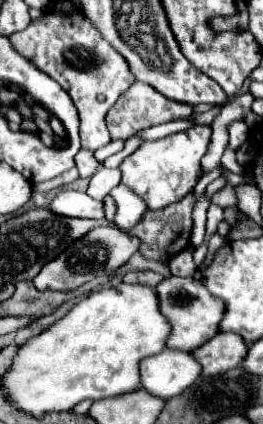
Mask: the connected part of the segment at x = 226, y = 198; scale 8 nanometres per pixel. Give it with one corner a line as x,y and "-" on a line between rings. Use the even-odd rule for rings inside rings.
225,186
223,190
219,190
213,198
211,198
211,202
215,204
215,206
219,206
219,208
233,208
233,206
237,206
237,196
235,196
235,188
233,186

